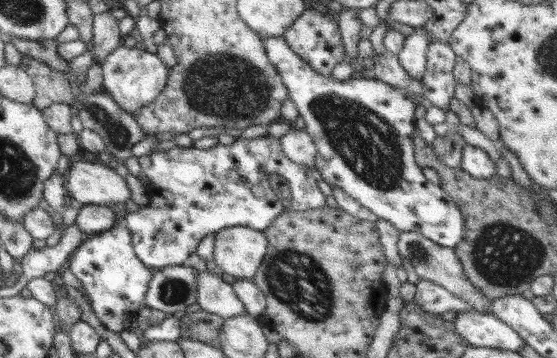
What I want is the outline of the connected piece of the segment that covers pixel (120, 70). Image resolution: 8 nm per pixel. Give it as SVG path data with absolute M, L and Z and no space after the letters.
M123 44L107 54L102 69L105 90L129 114L142 112L143 107L151 104L165 88L169 76L169 69L156 54L139 48L126 48Z

